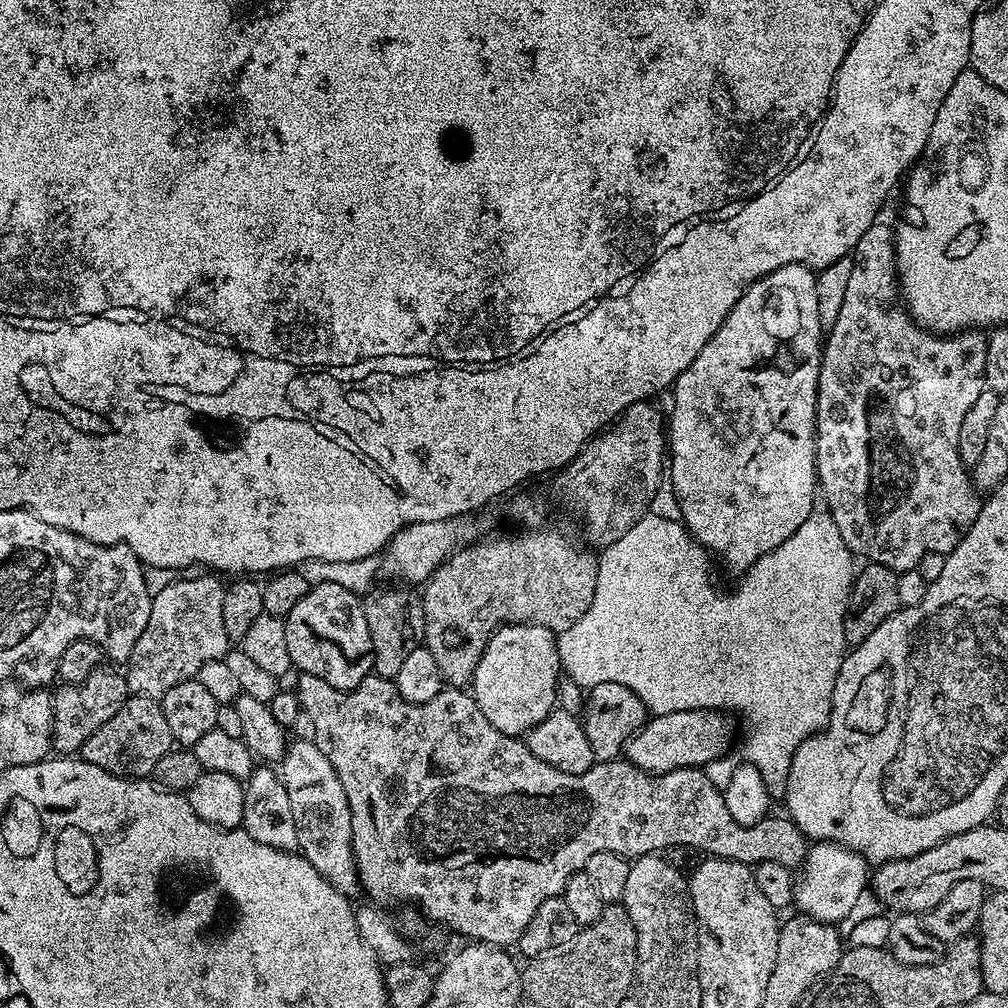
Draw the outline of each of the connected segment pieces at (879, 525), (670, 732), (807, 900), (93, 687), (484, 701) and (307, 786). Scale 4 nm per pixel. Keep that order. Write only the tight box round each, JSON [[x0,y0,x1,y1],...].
[[816,222,986,574],[623,708,732,774],[794,842,870,925],[52,666,129,753],[470,624,562,738],[278,739,358,898]]

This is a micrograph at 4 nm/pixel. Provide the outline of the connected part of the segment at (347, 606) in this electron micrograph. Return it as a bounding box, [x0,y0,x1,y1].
[283,582,373,692]

